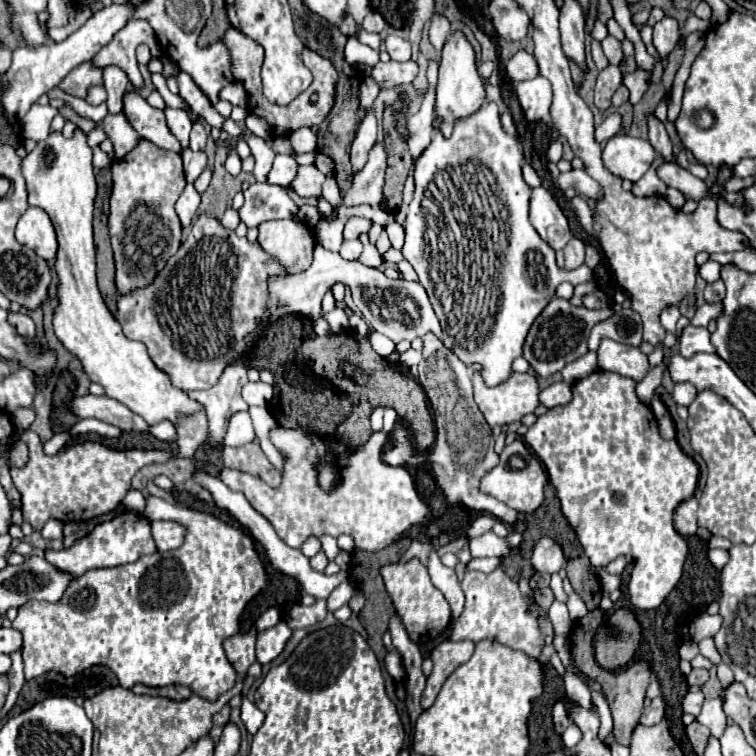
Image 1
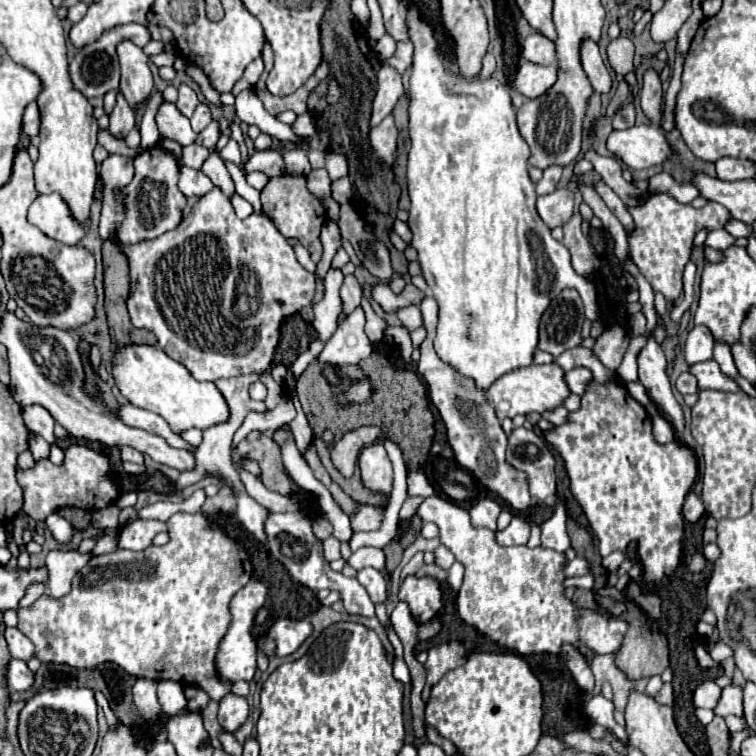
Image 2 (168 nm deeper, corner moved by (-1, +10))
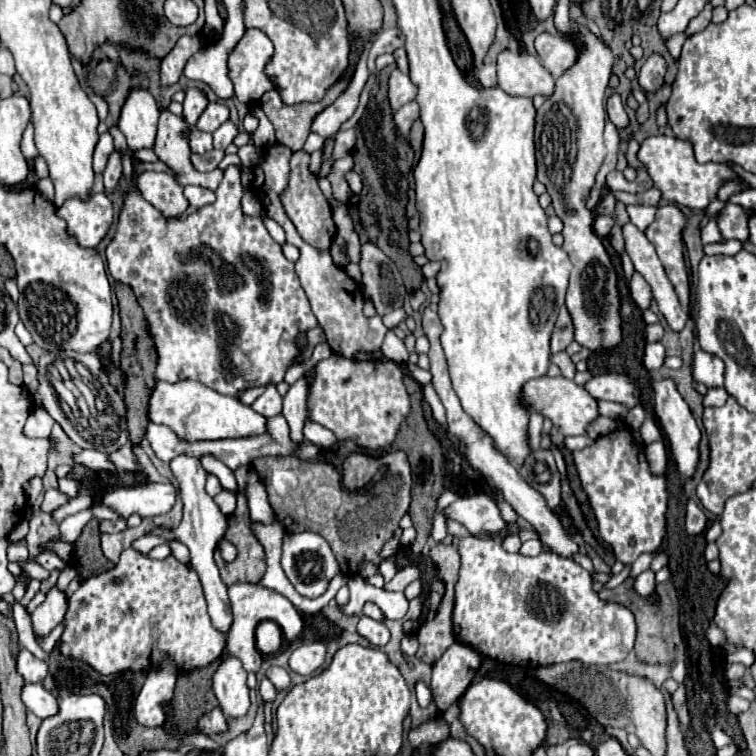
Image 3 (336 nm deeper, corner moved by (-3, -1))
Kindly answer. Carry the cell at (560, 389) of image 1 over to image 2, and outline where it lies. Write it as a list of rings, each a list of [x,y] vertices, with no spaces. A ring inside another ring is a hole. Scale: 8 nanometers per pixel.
[[[581,366],[581,368],[573,368],[571,372],[567,372],[567,374],[565,374],[565,380],[567,380],[571,392],[581,396],[581,394],[585,392],[585,388],[589,386],[589,382],[593,380],[593,374],[591,374],[589,368],[583,368],[583,366]]]

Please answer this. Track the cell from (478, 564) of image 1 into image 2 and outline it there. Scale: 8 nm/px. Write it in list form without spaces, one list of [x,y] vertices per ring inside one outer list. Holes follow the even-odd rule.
[[[455,562],[451,568],[449,568],[449,576],[447,576],[447,584],[453,592],[457,592],[461,588],[461,564]]]

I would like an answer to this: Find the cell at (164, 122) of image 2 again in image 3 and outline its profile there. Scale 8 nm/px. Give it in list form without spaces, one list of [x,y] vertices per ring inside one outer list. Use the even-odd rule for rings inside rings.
[[[195,129],[195,131],[185,131],[185,137],[193,153],[205,153],[211,149],[211,133],[203,133]]]

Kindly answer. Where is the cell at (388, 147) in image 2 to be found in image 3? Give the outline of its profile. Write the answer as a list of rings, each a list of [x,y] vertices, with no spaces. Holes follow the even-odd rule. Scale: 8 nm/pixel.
[[[415,101],[403,105],[403,107],[395,113],[393,121],[395,121],[395,127],[397,127],[397,137],[399,137],[399,139],[409,133],[411,123],[413,123],[415,119],[419,119],[419,105],[417,105]]]

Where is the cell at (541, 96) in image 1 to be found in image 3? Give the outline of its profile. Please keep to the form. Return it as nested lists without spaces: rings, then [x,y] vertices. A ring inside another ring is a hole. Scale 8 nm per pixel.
[[[511,51],[499,53],[497,59],[497,73],[499,73],[499,87],[515,97],[535,97],[535,95],[553,95],[555,91],[555,81],[551,73],[539,63],[539,57],[527,55],[527,53],[517,53],[513,55]]]

